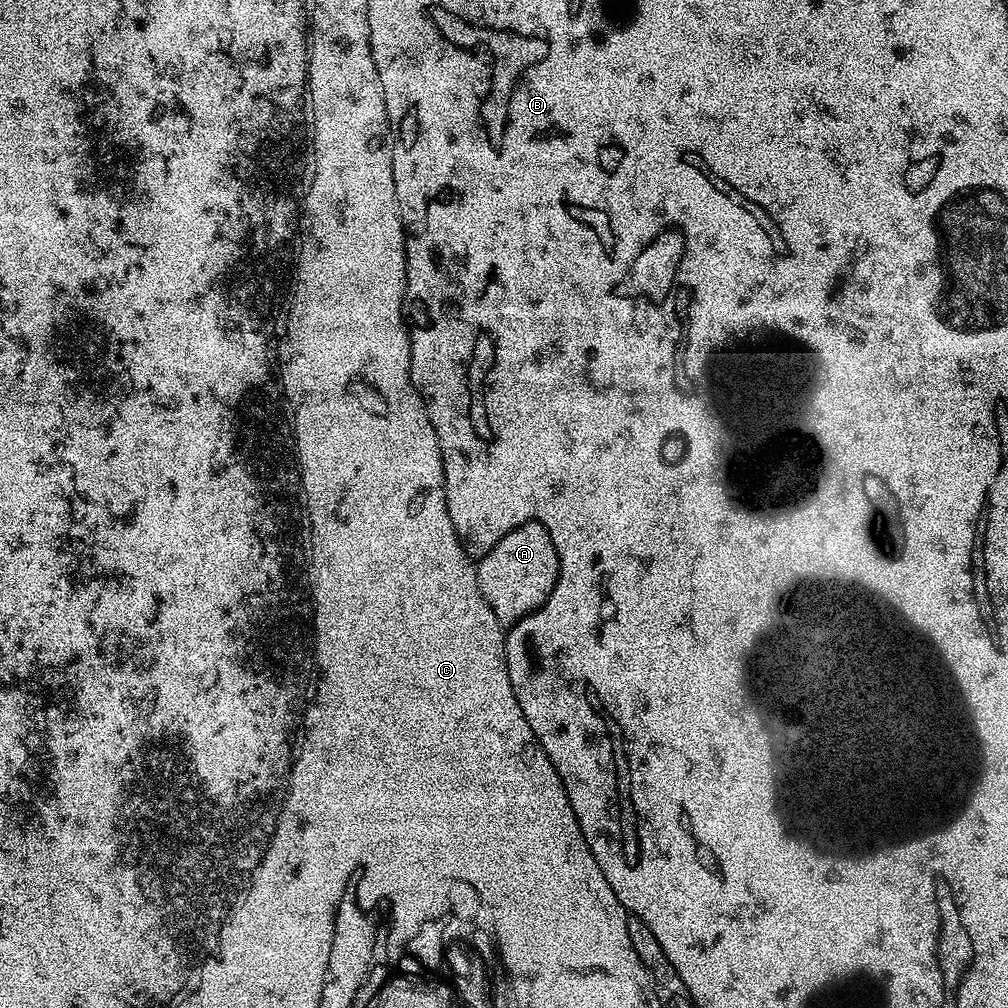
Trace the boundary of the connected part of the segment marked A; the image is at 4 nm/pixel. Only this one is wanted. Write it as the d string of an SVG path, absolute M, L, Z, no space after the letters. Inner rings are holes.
M536 520L508 532L476 565L479 589L502 626L514 625L544 605L560 575L557 548L549 531Z

